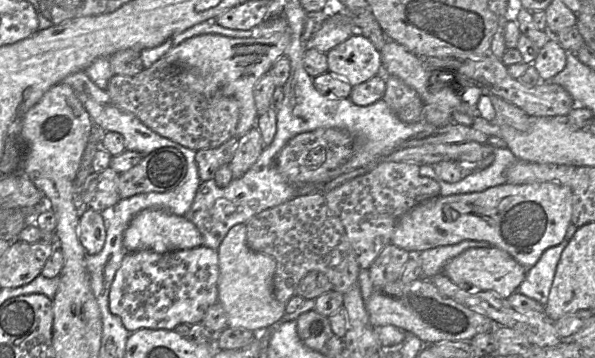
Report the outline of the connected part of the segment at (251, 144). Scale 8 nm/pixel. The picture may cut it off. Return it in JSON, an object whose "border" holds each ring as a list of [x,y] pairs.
{"border":[[[253,127],[240,137],[237,149],[229,163],[233,178],[242,177],[258,160],[263,149],[263,139],[257,127]]]}

